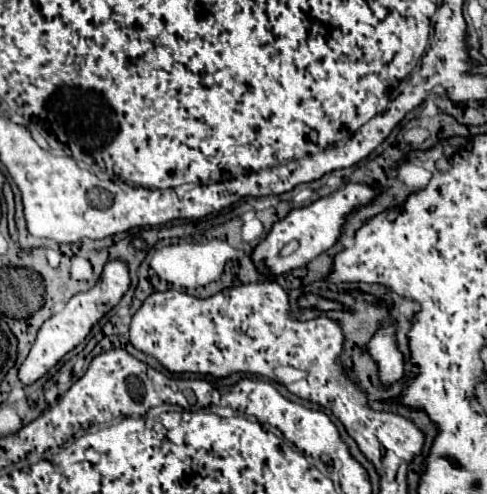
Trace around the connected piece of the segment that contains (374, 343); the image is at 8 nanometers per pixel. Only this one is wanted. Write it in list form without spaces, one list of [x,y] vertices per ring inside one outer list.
[[[382,327],[368,343],[368,353],[372,359],[378,363],[380,369],[380,379],[384,383],[394,383],[402,379],[404,373],[404,355],[394,345],[394,329],[392,327]]]

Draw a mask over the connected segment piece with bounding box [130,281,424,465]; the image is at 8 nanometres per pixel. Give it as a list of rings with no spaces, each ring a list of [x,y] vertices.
[[[276,281],[266,283],[250,283],[240,285],[232,289],[224,289],[208,299],[194,299],[180,291],[156,291],[152,293],[142,307],[134,313],[132,325],[130,325],[130,343],[152,357],[160,361],[162,367],[166,367],[170,373],[196,373],[196,375],[212,375],[212,377],[230,377],[234,373],[254,373],[254,375],[266,375],[276,380],[275,370],[280,366],[290,366],[296,369],[308,369],[308,377],[290,383],[285,386],[296,397],[302,397],[306,401],[318,403],[320,407],[332,411],[348,431],[348,435],[356,441],[358,449],[366,455],[366,459],[374,465],[374,459],[380,459],[384,449],[392,449],[396,455],[400,455],[402,461],[408,461],[410,455],[420,453],[424,445],[424,435],[404,417],[394,413],[378,413],[372,411],[366,403],[366,395],[358,389],[356,383],[352,383],[338,363],[338,355],[342,353],[342,333],[334,321],[328,317],[318,317],[312,321],[294,321],[288,315],[288,299],[286,291]]]

